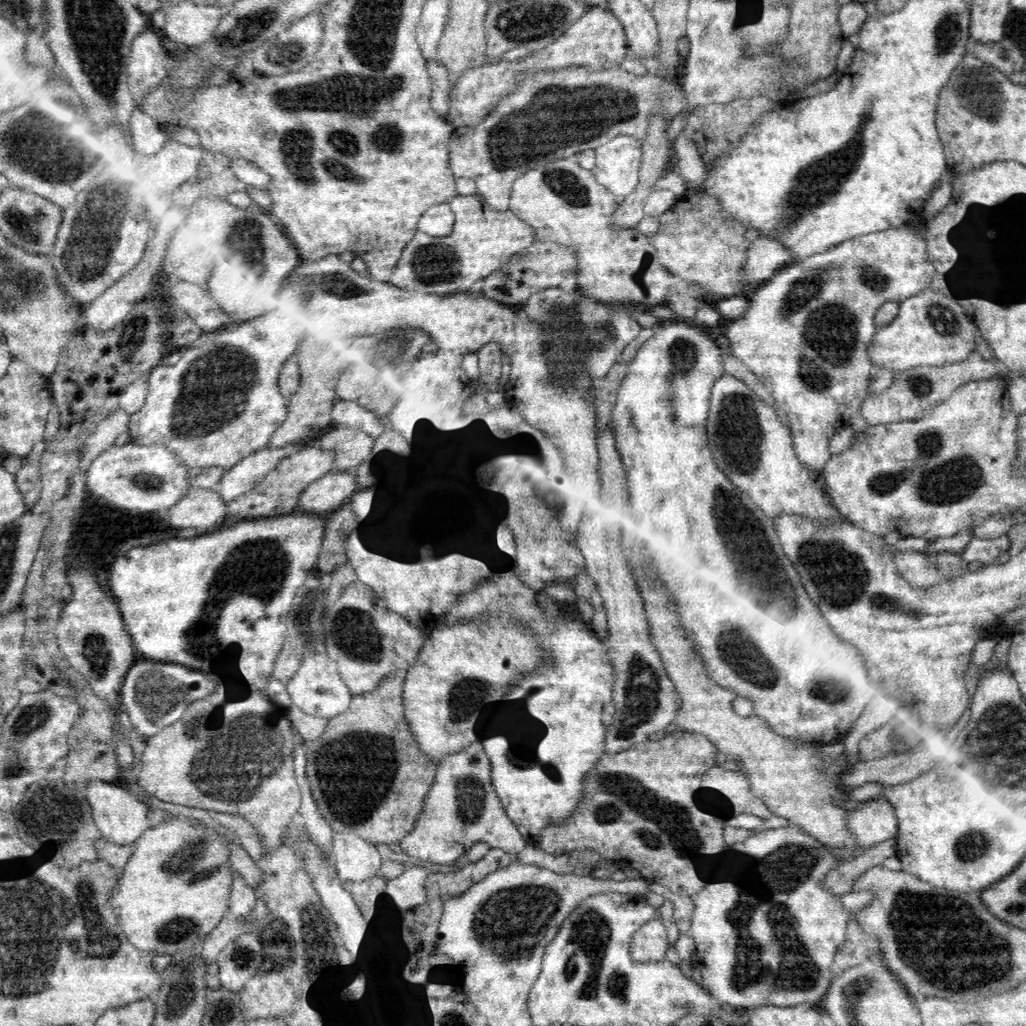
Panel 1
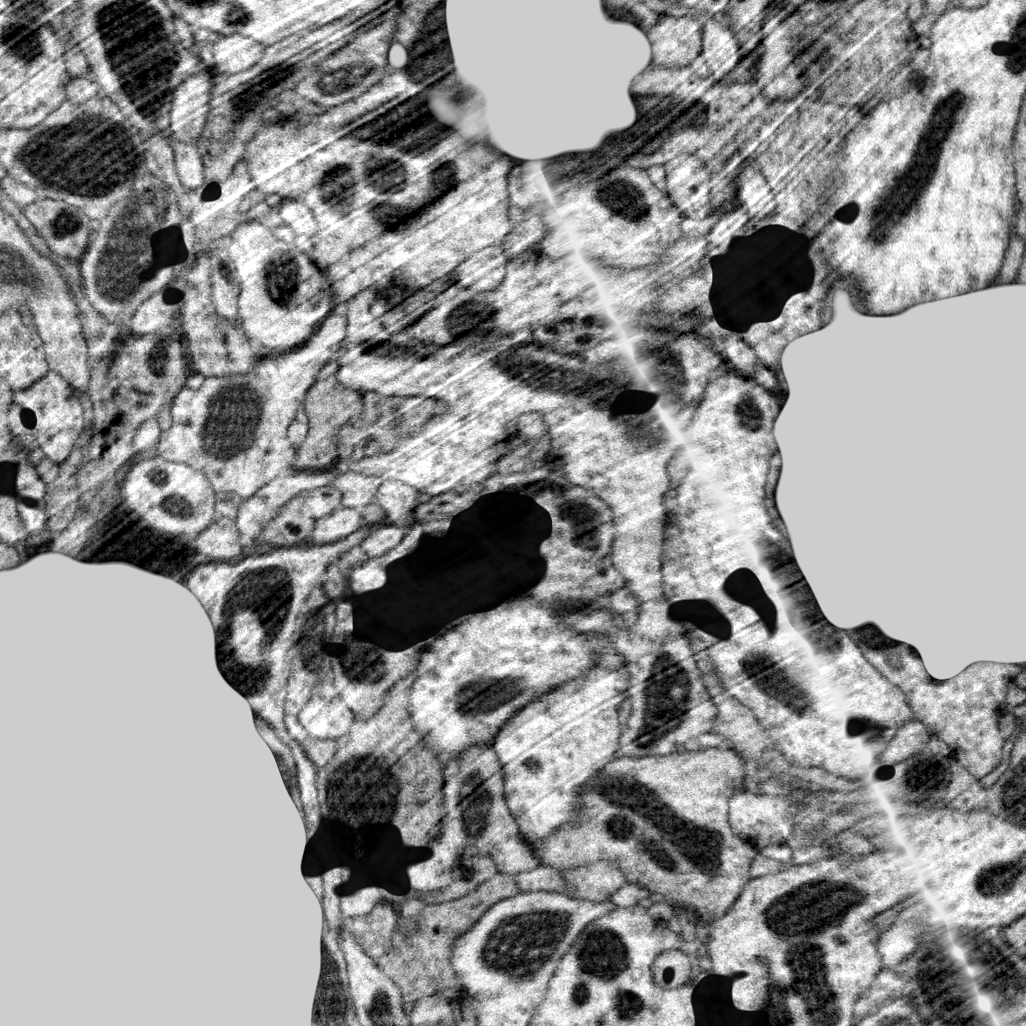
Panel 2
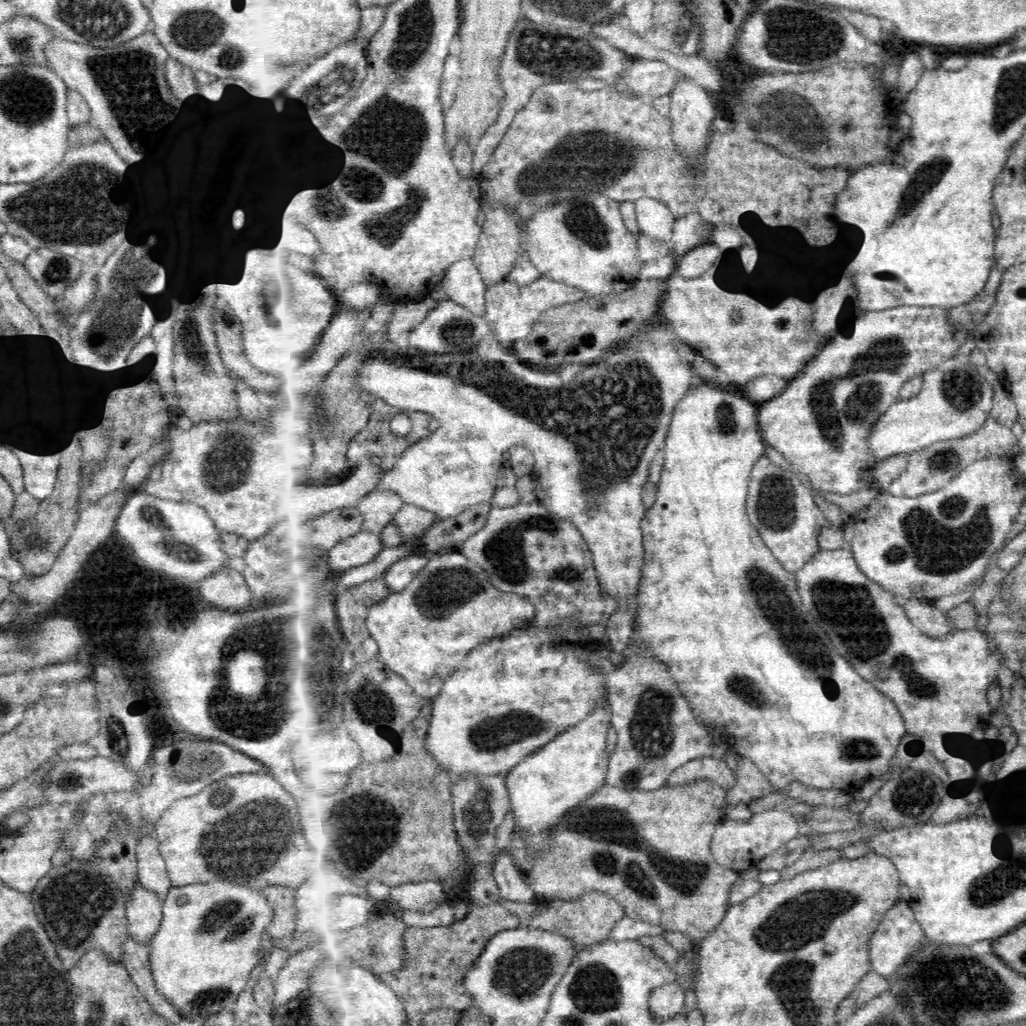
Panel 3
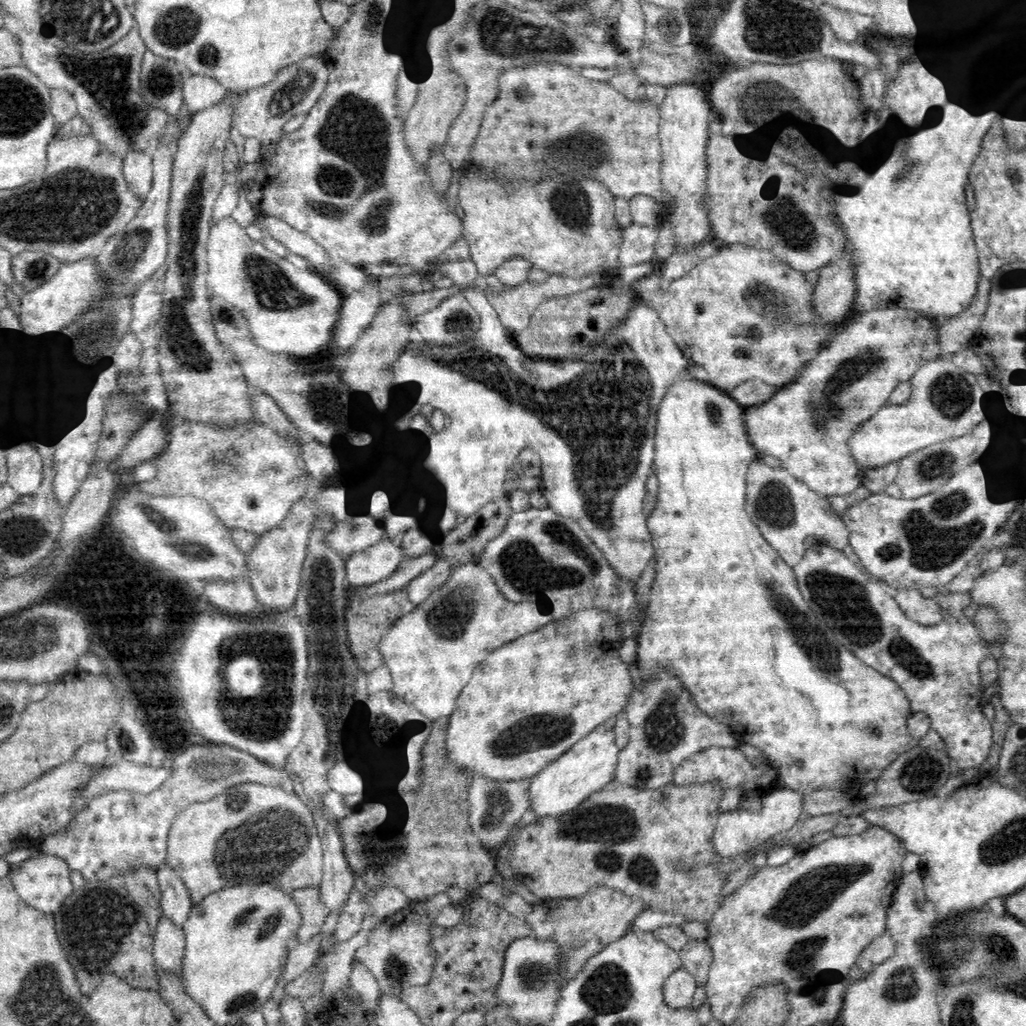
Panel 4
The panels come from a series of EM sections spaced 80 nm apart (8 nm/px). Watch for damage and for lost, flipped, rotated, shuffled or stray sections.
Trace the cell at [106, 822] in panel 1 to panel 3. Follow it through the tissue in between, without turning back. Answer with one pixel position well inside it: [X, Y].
[144, 912]

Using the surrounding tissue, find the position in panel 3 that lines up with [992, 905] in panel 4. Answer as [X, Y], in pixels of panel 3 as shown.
[980, 945]

